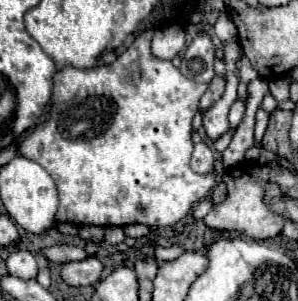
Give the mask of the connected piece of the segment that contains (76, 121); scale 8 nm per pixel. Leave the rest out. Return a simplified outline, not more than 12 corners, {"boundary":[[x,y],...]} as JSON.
{"boundary":[[153,57],[57,71],[21,155],[59,221],[159,229],[209,197],[189,167],[209,83]]}

